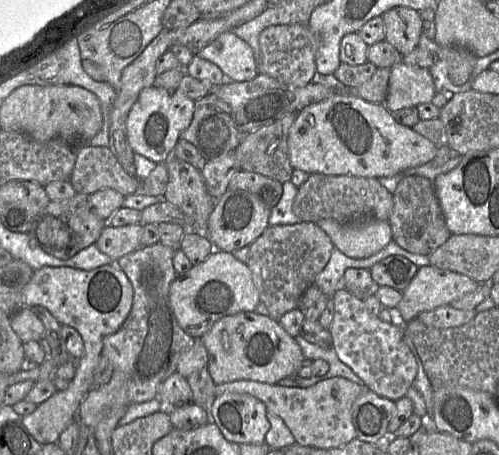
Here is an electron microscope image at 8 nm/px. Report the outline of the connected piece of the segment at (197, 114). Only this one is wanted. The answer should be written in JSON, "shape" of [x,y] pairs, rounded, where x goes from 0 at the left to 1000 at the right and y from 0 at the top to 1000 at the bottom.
{"shape":[[[427,202],[391,222],[391,240],[381,277],[369,286],[363,305],[387,316],[415,352],[453,338],[481,316],[487,295],[473,277],[463,235]]]}

